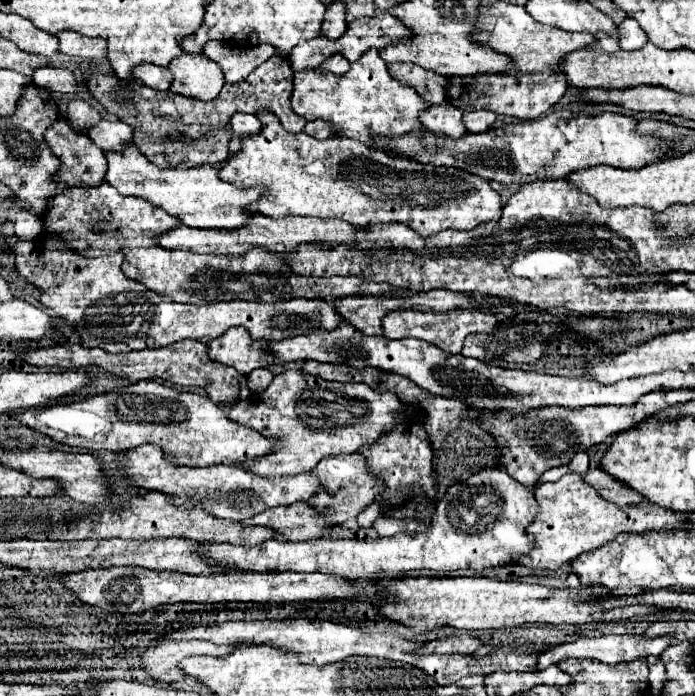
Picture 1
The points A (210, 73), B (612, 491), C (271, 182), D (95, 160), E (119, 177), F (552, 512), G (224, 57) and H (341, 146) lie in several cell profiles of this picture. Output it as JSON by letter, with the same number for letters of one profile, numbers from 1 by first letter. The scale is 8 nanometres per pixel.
{"A":1,"B":2,"C":3,"D":4,"E":5,"F":6,"G":7,"H":3}

